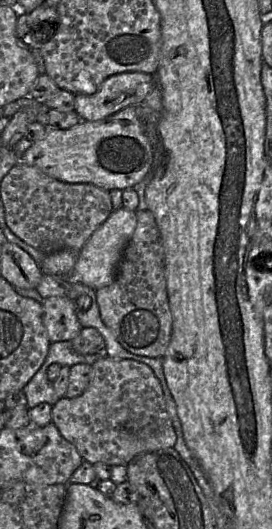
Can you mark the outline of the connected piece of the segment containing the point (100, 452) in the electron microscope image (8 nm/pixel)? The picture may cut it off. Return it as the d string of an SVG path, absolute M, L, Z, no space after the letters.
M101 356L91 365L90 382L84 393L75 398L61 397L52 407L51 419L60 434L90 464L102 462L109 466L127 466L141 454L173 447L176 442L176 433L159 379L149 366L131 359Z

